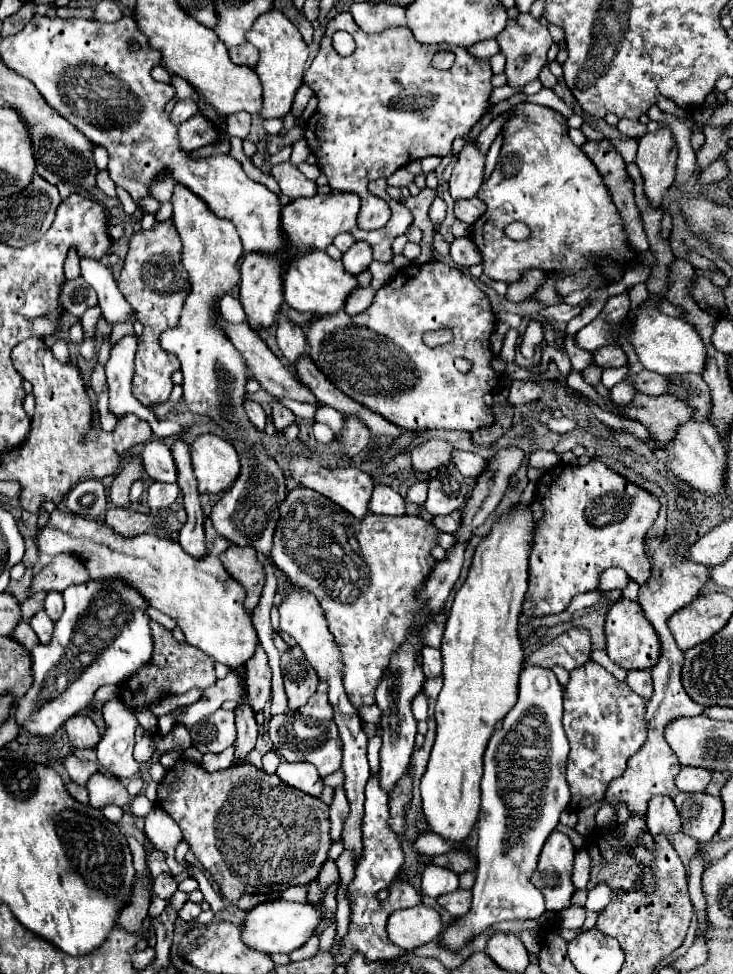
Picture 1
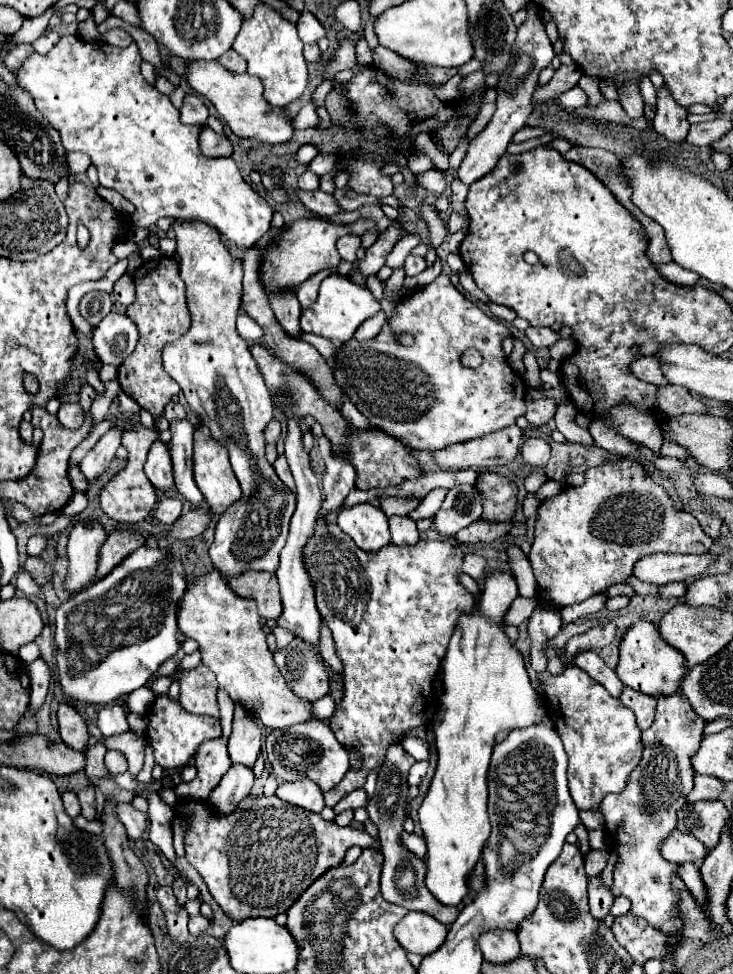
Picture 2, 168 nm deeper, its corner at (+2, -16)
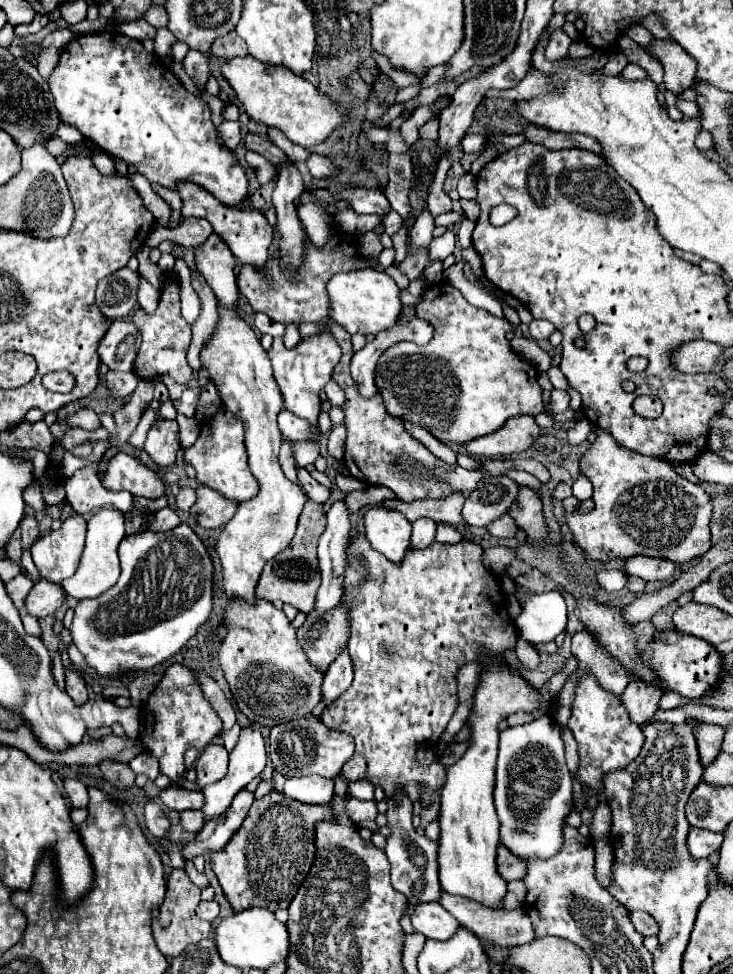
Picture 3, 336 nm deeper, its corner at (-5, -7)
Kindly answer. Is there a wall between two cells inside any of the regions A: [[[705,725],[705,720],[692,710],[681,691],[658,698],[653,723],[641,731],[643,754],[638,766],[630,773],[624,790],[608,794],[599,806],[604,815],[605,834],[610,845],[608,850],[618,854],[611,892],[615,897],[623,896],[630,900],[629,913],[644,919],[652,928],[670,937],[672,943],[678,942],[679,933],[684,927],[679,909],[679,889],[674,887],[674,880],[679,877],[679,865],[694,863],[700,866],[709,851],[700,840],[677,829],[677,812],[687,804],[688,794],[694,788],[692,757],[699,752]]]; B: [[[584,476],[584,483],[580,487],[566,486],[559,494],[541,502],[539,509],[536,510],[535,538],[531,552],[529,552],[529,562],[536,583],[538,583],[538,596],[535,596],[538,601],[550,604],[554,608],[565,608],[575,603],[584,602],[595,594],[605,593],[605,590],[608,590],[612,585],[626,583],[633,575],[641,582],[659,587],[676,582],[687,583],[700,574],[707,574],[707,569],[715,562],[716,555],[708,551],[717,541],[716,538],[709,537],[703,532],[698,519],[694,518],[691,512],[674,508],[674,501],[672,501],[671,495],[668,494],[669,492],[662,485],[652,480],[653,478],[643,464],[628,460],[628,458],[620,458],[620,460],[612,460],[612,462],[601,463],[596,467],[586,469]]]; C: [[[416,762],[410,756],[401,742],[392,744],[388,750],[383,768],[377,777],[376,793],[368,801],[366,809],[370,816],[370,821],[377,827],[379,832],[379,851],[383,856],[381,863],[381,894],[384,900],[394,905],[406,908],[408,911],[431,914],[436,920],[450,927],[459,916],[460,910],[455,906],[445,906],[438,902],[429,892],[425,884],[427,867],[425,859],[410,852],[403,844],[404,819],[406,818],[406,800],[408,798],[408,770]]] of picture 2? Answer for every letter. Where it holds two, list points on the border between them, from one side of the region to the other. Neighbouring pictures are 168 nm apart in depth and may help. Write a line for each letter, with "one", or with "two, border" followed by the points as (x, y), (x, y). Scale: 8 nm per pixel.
A: two, border (677, 829), (660, 845), (660, 852), (669, 861), (679, 864)
B: two, border (708, 553), (651, 553), (642, 557), (633, 566), (633, 574)
C: one

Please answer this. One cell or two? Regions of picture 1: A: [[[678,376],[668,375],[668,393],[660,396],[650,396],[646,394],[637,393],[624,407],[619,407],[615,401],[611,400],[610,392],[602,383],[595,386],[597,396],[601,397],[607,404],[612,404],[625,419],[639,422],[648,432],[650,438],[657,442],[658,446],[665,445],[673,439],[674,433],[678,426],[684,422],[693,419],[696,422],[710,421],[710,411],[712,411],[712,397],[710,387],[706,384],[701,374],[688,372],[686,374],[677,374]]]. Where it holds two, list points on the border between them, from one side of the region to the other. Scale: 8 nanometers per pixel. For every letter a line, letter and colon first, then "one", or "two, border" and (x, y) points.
A: two, border (666, 393), (681, 399), (692, 410), (693, 418)

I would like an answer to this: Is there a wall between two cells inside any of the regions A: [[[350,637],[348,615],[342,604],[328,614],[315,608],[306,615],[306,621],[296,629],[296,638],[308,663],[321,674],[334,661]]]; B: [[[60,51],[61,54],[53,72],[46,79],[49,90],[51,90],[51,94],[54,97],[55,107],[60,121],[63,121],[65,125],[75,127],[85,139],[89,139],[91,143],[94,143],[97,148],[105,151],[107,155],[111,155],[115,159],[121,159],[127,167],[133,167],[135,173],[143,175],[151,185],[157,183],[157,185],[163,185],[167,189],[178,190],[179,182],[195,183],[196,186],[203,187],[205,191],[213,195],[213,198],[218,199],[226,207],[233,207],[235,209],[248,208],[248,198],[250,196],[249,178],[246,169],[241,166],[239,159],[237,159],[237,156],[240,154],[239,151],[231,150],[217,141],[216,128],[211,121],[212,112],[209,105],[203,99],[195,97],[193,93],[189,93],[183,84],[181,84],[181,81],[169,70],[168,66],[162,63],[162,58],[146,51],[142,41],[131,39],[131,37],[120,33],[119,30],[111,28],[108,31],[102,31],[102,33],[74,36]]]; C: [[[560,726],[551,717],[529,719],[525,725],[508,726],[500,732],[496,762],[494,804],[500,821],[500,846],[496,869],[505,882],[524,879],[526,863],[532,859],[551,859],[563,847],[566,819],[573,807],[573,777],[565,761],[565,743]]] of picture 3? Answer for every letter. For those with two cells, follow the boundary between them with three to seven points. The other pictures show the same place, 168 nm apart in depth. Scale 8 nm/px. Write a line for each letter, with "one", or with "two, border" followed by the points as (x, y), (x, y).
A: one
B: one
C: two, border (500, 844), (513, 854), (526, 862)

